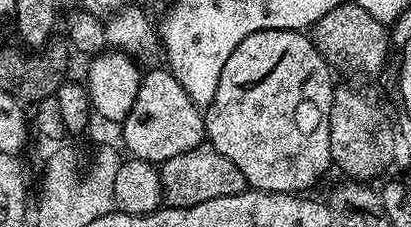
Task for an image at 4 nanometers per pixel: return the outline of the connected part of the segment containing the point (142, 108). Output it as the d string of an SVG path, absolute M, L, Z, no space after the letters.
M166 67L155 68L139 81L139 93L133 102L133 110L121 121L122 147L128 148L137 160L147 160L159 166L164 160L185 150L193 150L205 140L205 116L181 82Z

